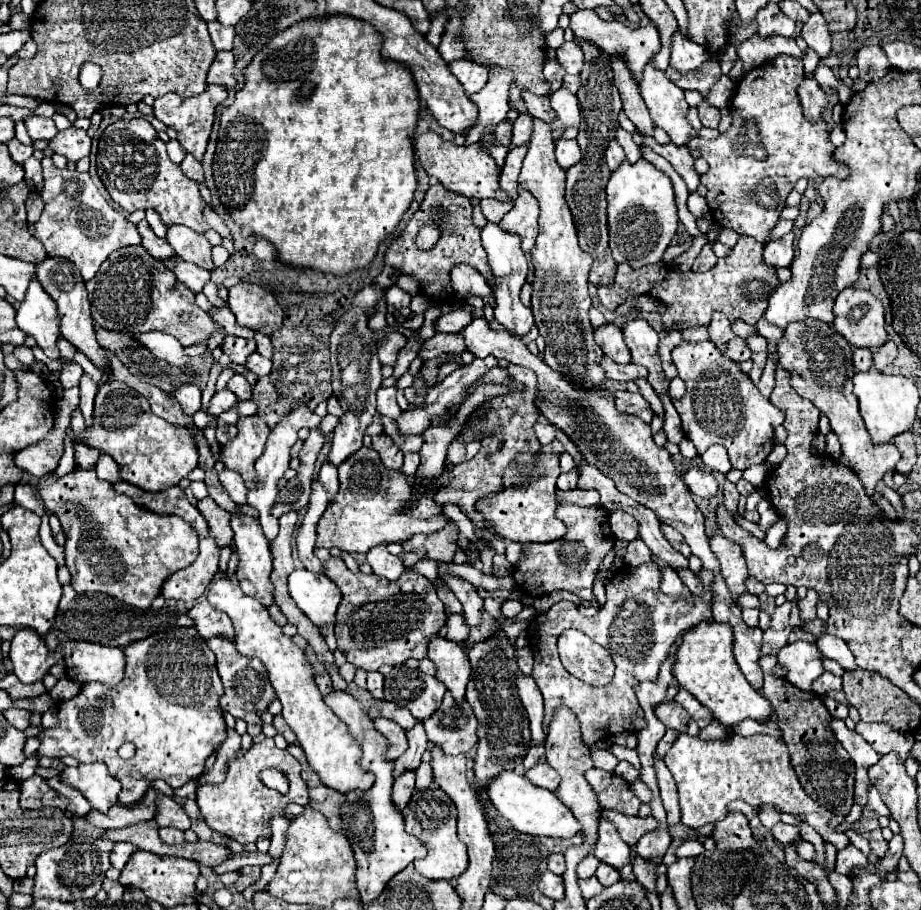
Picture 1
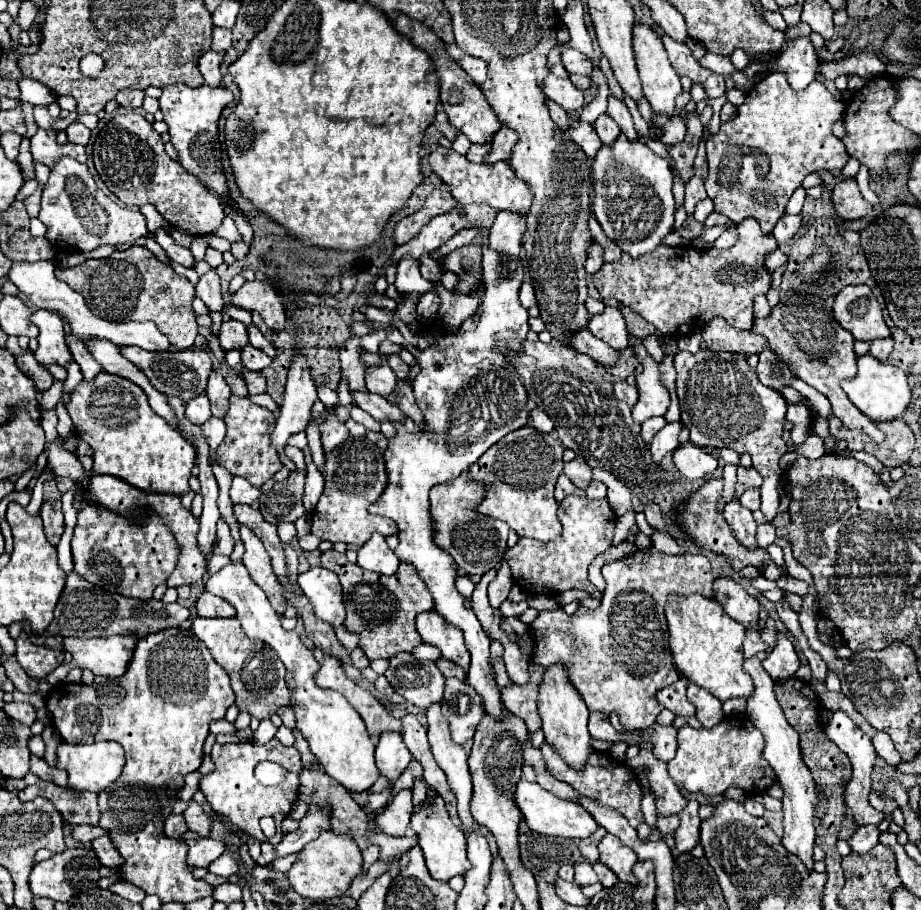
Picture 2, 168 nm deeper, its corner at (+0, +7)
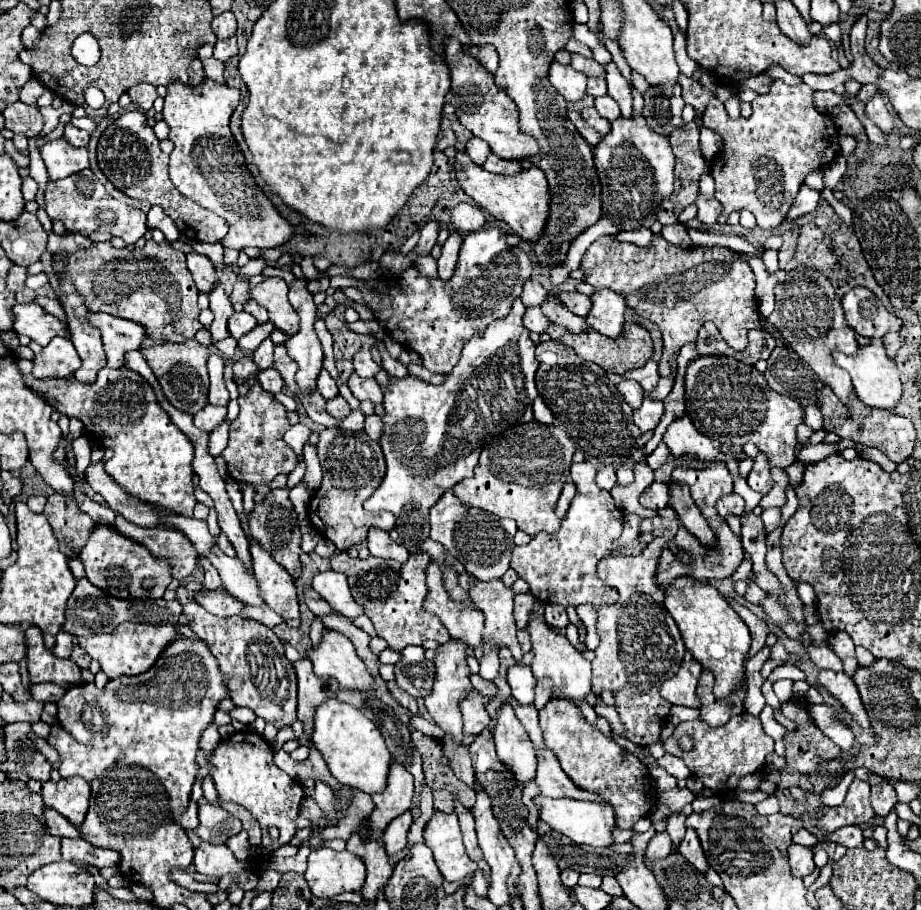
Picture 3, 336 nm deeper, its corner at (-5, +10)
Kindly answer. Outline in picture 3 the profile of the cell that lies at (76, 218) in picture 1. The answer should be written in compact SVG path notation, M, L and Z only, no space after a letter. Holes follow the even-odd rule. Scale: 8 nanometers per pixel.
M90 169L78 171L70 177L48 181L46 185L46 213L52 221L62 221L68 233L92 235L92 233L110 233L124 239L126 243L136 243L146 233L146 213L134 207L128 207L122 201L116 201L106 193L104 185L94 177Z

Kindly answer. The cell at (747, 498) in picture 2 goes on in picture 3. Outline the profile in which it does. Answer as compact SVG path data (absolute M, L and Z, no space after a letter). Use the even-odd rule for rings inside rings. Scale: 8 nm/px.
M758 453L758 457L754 459L754 467L748 475L748 485L750 489L766 495L772 487L772 477L770 477L770 465L768 461L762 457L762 453Z

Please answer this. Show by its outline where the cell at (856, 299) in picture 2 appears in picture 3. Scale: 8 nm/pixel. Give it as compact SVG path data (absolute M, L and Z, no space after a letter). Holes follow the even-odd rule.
M852 287L842 297L846 323L862 337L882 339L890 331L898 331L902 321L888 313L882 301L864 287Z

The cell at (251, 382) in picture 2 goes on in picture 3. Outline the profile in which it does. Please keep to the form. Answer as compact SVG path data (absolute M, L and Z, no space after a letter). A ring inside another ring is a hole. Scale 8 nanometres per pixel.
M264 369L258 373L256 379L262 385L262 389L268 393L278 393L284 387L284 381L282 381L280 373L276 373L276 369Z

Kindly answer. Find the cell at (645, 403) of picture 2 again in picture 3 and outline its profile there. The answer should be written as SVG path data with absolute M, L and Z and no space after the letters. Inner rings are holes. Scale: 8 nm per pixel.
M646 397L642 407L634 411L634 423L640 427L642 433L646 433L648 429L654 429L658 425L662 413L664 413L664 401Z

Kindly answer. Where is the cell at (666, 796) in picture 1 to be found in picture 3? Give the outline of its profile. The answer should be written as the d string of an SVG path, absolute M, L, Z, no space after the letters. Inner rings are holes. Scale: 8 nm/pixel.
M688 829L688 831L686 831L686 835L684 835L678 851L680 851L698 871L706 873L708 863L706 863L706 857L704 857L704 851L702 851L702 845L700 845L700 839L698 839L698 835L696 835L694 829Z

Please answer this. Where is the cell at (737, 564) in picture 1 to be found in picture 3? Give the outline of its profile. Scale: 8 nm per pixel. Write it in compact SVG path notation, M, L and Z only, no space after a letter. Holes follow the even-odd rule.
M730 599L730 605L732 605L732 609L744 619L744 623L746 623L748 629L750 629L750 635L752 635L752 647L750 647L750 655L748 655L748 657L752 657L752 655L756 655L756 653L764 647L766 633L768 633L768 625L766 625L766 621L762 621L760 617L756 617L756 615L754 615L748 607L744 607L742 603Z

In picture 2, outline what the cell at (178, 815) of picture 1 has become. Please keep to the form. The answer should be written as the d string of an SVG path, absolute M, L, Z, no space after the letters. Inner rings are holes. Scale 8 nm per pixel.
M191 800L189 808L183 812L183 816L185 816L185 822L187 822L189 830L197 832L201 838L211 836L211 816L207 814L207 810L201 804Z

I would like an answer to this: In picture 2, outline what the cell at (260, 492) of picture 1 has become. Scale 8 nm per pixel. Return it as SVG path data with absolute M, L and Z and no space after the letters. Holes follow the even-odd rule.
M295 354L287 374L285 400L281 404L277 426L271 436L275 448L285 446L289 436L303 432L307 428L311 406L315 400L317 400L317 392L315 392L315 382L307 358L303 354Z

